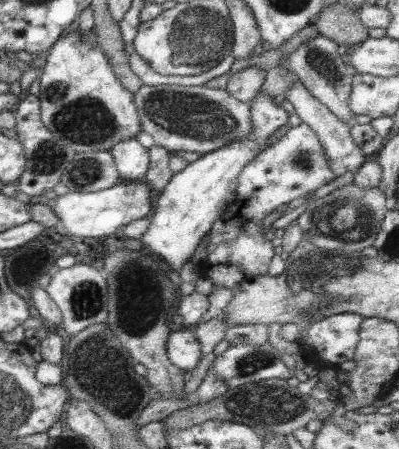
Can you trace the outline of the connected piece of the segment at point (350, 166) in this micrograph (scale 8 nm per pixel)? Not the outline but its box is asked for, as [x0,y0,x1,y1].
[284,82,364,179]

